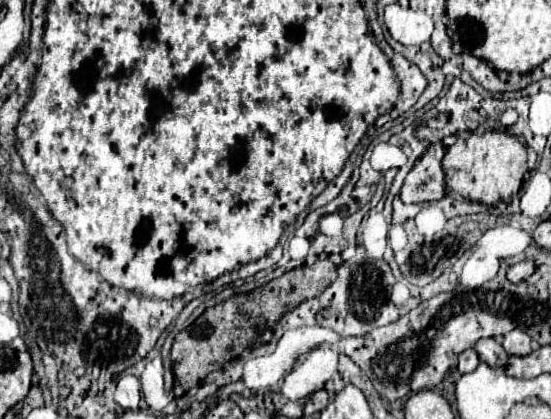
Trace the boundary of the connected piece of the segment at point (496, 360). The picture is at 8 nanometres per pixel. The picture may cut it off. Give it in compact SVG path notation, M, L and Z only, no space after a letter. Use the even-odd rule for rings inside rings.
M481 338L475 344L475 350L477 350L479 358L483 362L487 362L489 366L493 366L493 368L505 368L507 366L509 356L507 356L505 348L497 340L493 340L493 338Z

